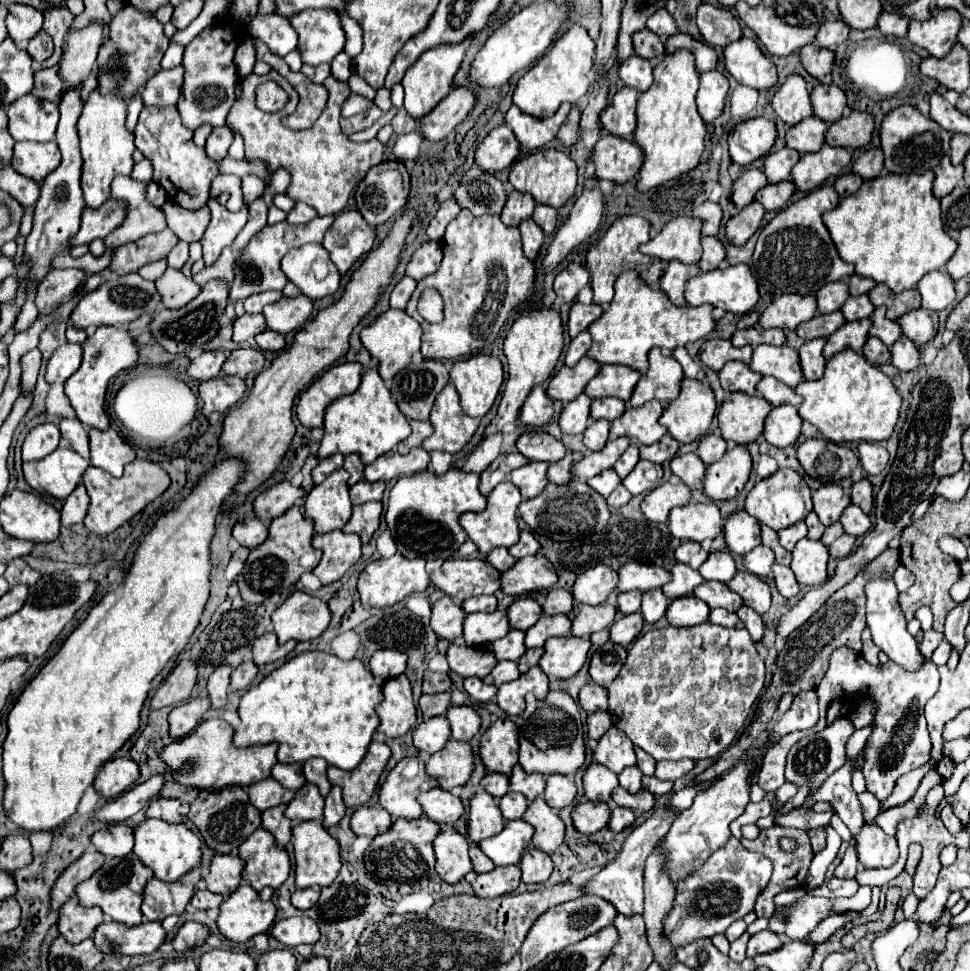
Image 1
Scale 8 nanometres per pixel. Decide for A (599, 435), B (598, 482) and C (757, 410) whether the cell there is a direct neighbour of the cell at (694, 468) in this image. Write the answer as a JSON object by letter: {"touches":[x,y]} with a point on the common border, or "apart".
{"A":"apart","B":"apart","C":"apart"}

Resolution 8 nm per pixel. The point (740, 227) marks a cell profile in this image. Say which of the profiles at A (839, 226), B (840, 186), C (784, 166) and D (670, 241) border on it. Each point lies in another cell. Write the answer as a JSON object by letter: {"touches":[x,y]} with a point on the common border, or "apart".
{"A":"apart","B":"apart","C":"apart","D":"apart"}

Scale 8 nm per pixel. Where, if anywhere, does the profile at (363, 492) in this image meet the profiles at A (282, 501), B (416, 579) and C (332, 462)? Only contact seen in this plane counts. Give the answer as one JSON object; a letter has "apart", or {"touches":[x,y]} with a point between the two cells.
{"A":"apart","B":"apart","C":"apart"}

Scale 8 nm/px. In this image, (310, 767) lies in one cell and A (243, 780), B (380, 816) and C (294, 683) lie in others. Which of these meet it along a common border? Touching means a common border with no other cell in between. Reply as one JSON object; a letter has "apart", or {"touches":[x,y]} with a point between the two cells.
{"A":"apart","B":"apart","C":{"touches":[318,757]}}

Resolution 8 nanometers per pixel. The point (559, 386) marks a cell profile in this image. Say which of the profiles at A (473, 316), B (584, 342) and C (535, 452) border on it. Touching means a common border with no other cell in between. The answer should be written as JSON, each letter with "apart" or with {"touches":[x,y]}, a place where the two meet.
{"A":"apart","B":{"touches":[574,364]},"C":"apart"}

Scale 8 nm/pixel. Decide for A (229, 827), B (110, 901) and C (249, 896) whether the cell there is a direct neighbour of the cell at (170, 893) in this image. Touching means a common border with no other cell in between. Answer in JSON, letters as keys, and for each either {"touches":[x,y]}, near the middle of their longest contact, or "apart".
{"A":"apart","B":{"touches":[143,897]},"C":"apart"}

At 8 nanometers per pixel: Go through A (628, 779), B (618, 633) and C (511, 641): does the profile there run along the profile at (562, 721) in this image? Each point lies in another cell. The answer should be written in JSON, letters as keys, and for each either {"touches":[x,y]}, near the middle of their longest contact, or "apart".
{"A":"apart","B":"apart","C":"apart"}

